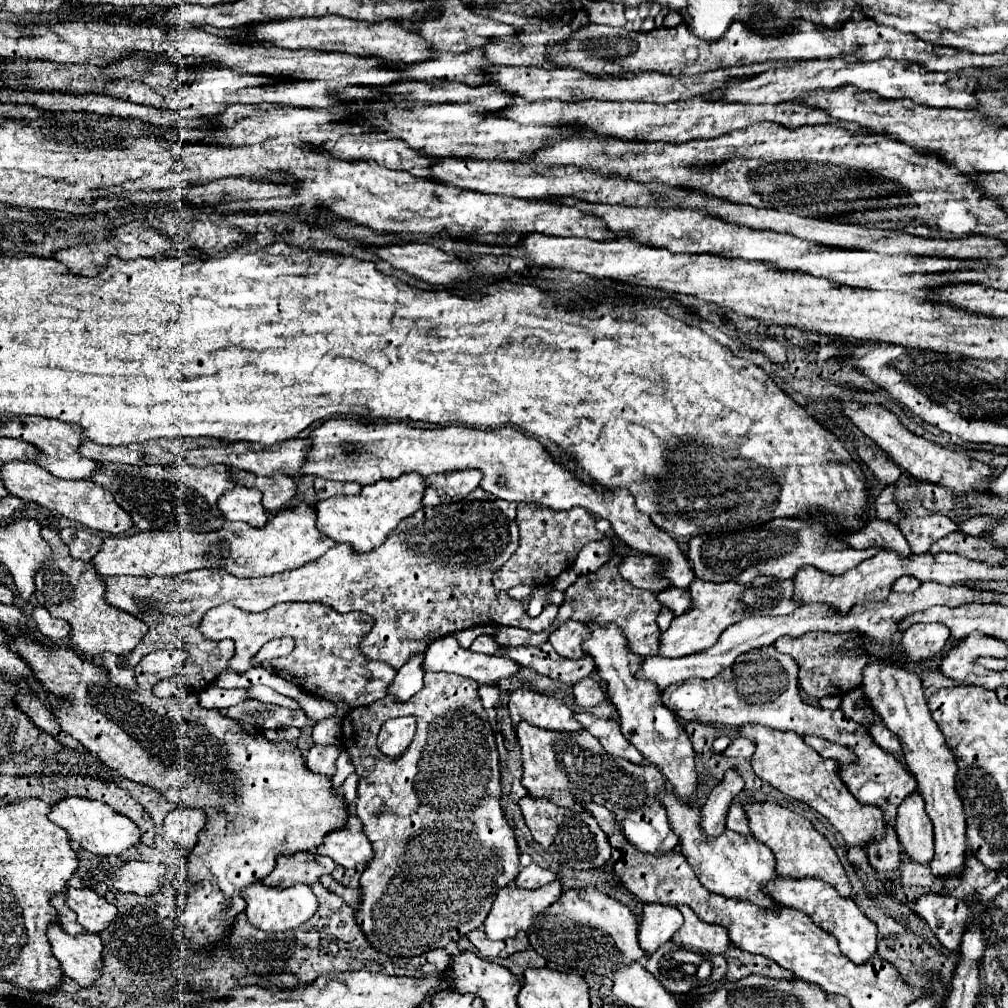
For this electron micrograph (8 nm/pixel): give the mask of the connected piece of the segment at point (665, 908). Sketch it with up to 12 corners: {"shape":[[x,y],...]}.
{"shape":[[646,903],[640,947],[648,957],[682,927],[674,905]]}

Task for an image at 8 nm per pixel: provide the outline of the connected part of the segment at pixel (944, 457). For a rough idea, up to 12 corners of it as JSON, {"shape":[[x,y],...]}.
{"shape":[[880,405],[846,417],[918,481],[988,491],[992,469],[912,435]]}

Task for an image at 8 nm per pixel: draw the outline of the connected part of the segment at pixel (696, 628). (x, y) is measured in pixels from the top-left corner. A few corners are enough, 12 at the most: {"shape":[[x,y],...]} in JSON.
{"shape":[[698,579],[692,607],[660,633],[658,655],[712,647],[744,617],[786,615],[792,581]]}

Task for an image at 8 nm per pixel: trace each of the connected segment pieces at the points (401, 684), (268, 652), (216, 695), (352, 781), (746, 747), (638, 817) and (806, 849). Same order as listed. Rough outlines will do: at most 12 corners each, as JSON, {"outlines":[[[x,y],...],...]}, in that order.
{"outlines":[[[422,655],[400,667],[390,697],[408,701],[422,687]],[[290,637],[268,641],[254,657],[254,665],[266,657],[288,655],[294,649]],[[218,689],[198,693],[206,709],[226,709],[248,699],[248,689]],[[352,773],[342,785],[348,805],[356,799],[358,773]],[[738,737],[722,755],[748,759],[754,753],[750,739]],[[520,723],[522,785],[582,811],[610,807],[638,851],[678,847],[656,767],[588,731]],[[748,803],[752,837],[776,871],[816,877],[842,897],[852,885],[810,819],[774,803]]]}

